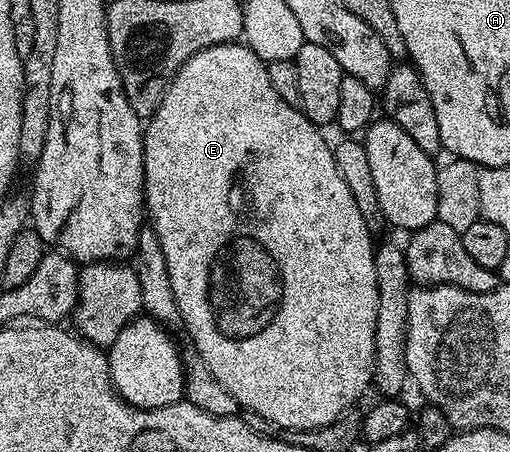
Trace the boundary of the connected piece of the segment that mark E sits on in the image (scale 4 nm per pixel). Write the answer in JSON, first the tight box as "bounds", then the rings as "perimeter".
{"bounds":[143,41,377,431],"perimeter":[[[243,41],[218,43],[212,47],[201,49],[196,55],[189,57],[189,61],[185,61],[185,65],[181,65],[181,69],[171,79],[161,105],[151,114],[150,119],[146,120],[143,128],[145,215],[149,220],[149,226],[157,233],[157,237],[161,241],[161,249],[165,252],[165,261],[169,265],[169,282],[173,285],[173,297],[177,301],[177,309],[183,318],[182,330],[187,331],[188,337],[191,338],[188,339],[190,346],[194,347],[195,352],[203,358],[205,365],[209,365],[209,373],[213,373],[213,377],[217,377],[217,381],[221,381],[221,385],[225,385],[225,389],[229,389],[229,393],[233,393],[233,397],[239,402],[240,408],[253,413],[261,413],[261,417],[265,417],[265,421],[272,423],[276,429],[293,429],[294,431],[297,429],[317,429],[321,425],[329,425],[333,421],[337,421],[337,417],[341,417],[341,413],[345,413],[350,407],[354,407],[360,402],[358,399],[366,393],[367,387],[369,391],[375,374],[377,277],[373,274],[373,257],[375,256],[375,247],[373,242],[371,243],[373,232],[365,225],[365,217],[361,217],[361,213],[357,209],[357,201],[353,201],[353,193],[349,193],[349,185],[345,185],[341,173],[337,173],[332,144],[330,142],[327,144],[319,131],[322,130],[316,124],[309,122],[300,108],[289,105],[289,101],[285,101],[278,95],[277,89],[273,89],[273,81],[269,81],[267,63],[263,62],[261,57],[251,51],[251,48]]]}

